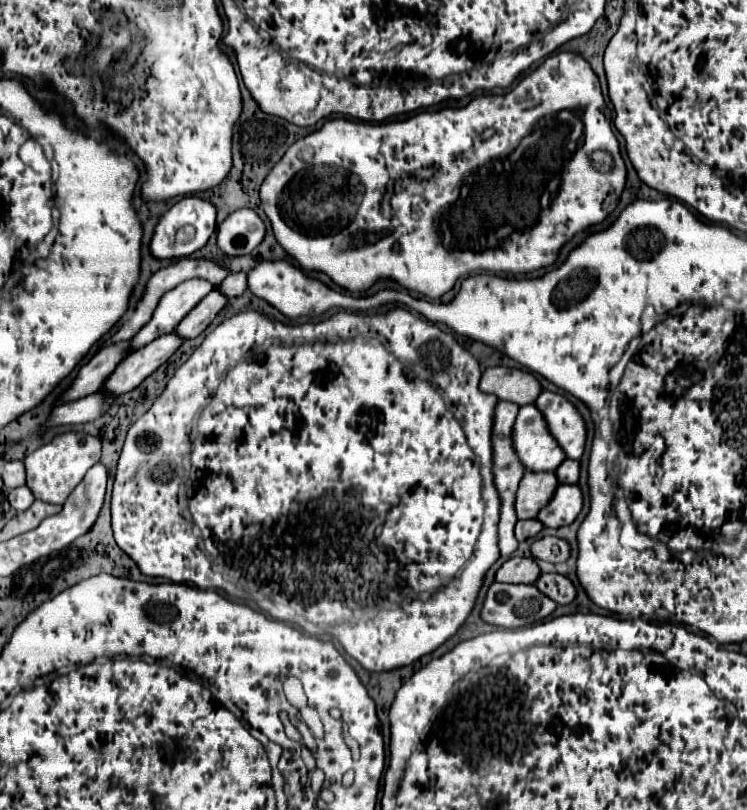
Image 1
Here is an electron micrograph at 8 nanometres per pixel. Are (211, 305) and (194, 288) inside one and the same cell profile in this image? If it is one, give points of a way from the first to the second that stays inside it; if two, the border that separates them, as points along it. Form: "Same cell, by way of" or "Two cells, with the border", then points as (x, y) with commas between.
Two cells, with the border (175, 331), (175, 329), (179, 326), (179, 323), (181, 323), (181, 321), (215, 287)

